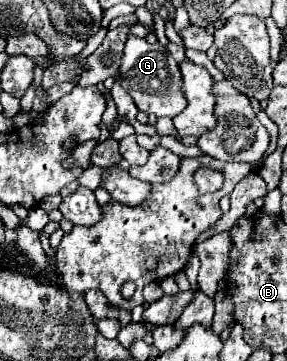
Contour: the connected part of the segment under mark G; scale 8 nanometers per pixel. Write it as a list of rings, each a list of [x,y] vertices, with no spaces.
[[[128,35],[122,55],[120,77],[122,77],[122,87],[128,91],[128,95],[142,113],[150,113],[156,117],[174,117],[186,107],[186,99],[182,97],[182,89],[180,89],[182,77],[178,63],[160,43],[150,45],[146,39]]]

